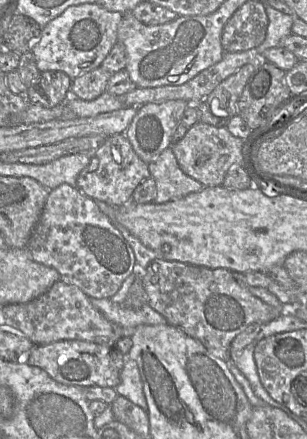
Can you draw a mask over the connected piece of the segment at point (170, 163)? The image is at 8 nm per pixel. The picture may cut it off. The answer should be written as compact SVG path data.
M171 147L148 163L150 174L156 184L154 203L165 203L201 191L205 186L186 175L179 167Z

